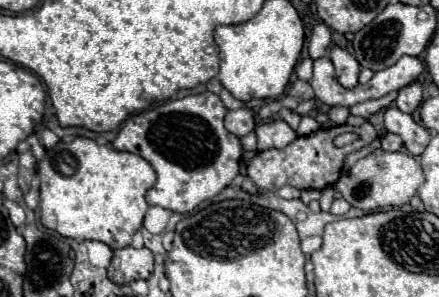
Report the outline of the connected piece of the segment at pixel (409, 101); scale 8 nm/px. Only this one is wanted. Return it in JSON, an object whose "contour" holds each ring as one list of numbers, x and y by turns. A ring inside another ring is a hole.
{"contour":[[418,82,400,88,398,98,396,98,398,110,402,110,406,114,412,114,420,104,422,104,422,86]]}

